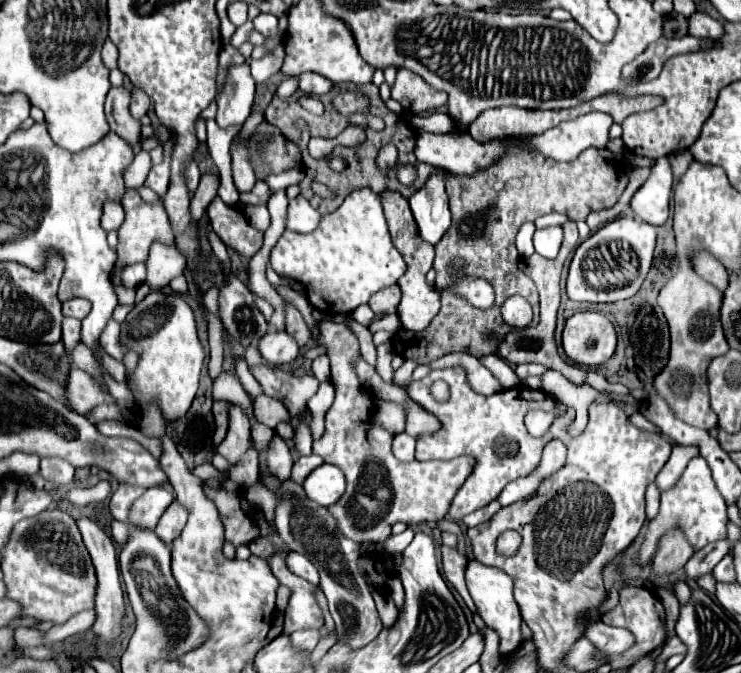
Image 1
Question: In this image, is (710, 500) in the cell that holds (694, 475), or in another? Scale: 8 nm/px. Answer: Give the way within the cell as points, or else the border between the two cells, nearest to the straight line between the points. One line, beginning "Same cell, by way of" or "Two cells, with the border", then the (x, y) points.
Same cell, by way of (706, 482)

